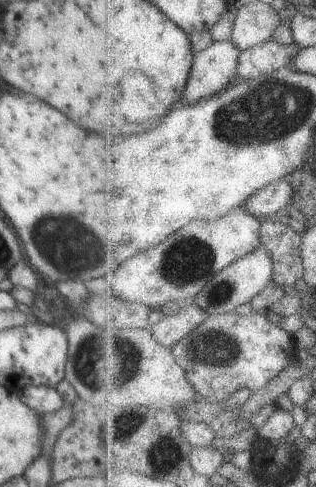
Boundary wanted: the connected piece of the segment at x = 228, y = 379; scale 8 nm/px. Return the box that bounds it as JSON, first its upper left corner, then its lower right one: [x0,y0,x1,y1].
[172,312,299,403]

